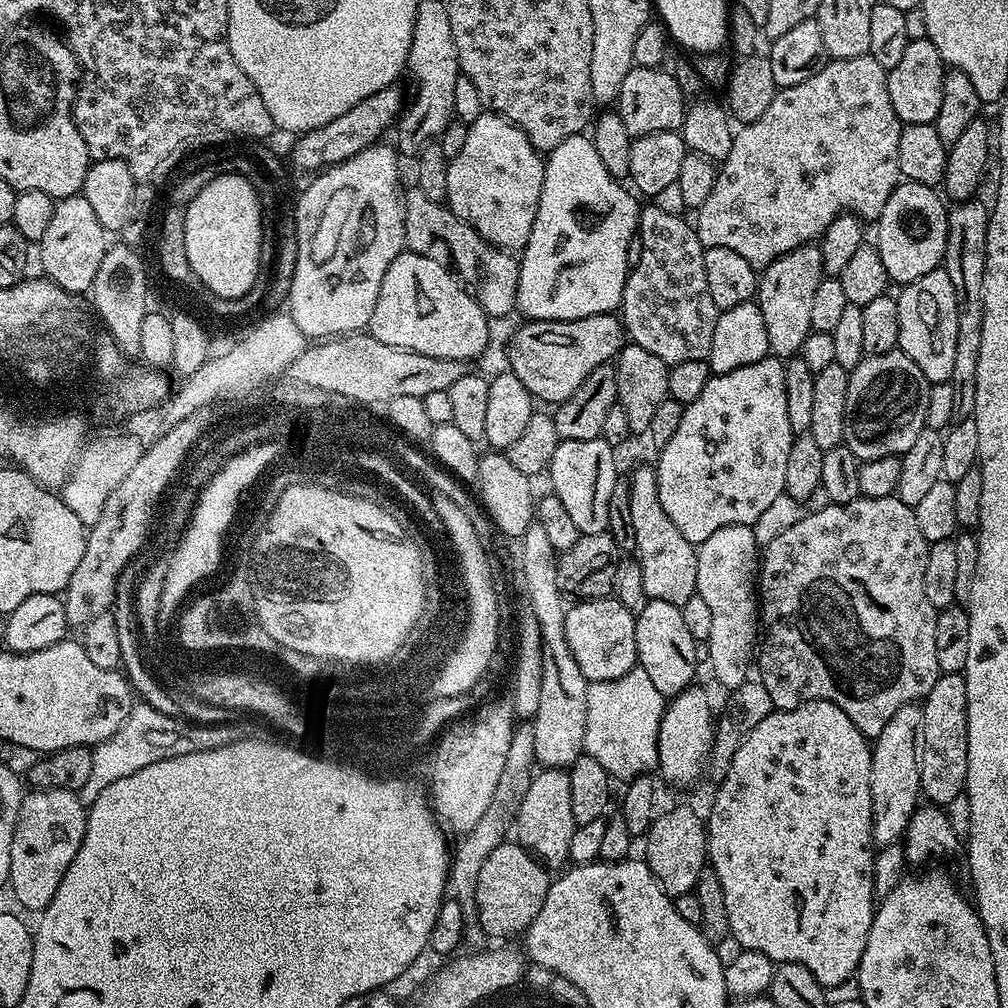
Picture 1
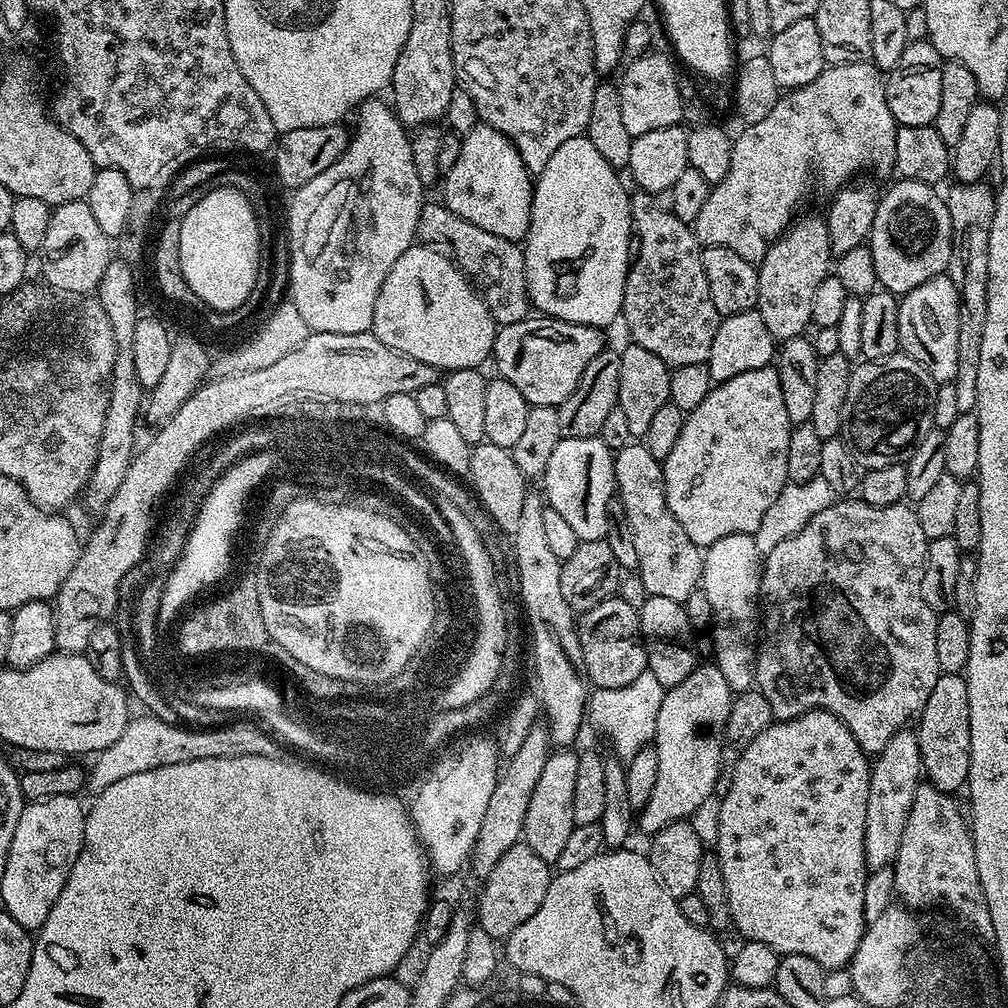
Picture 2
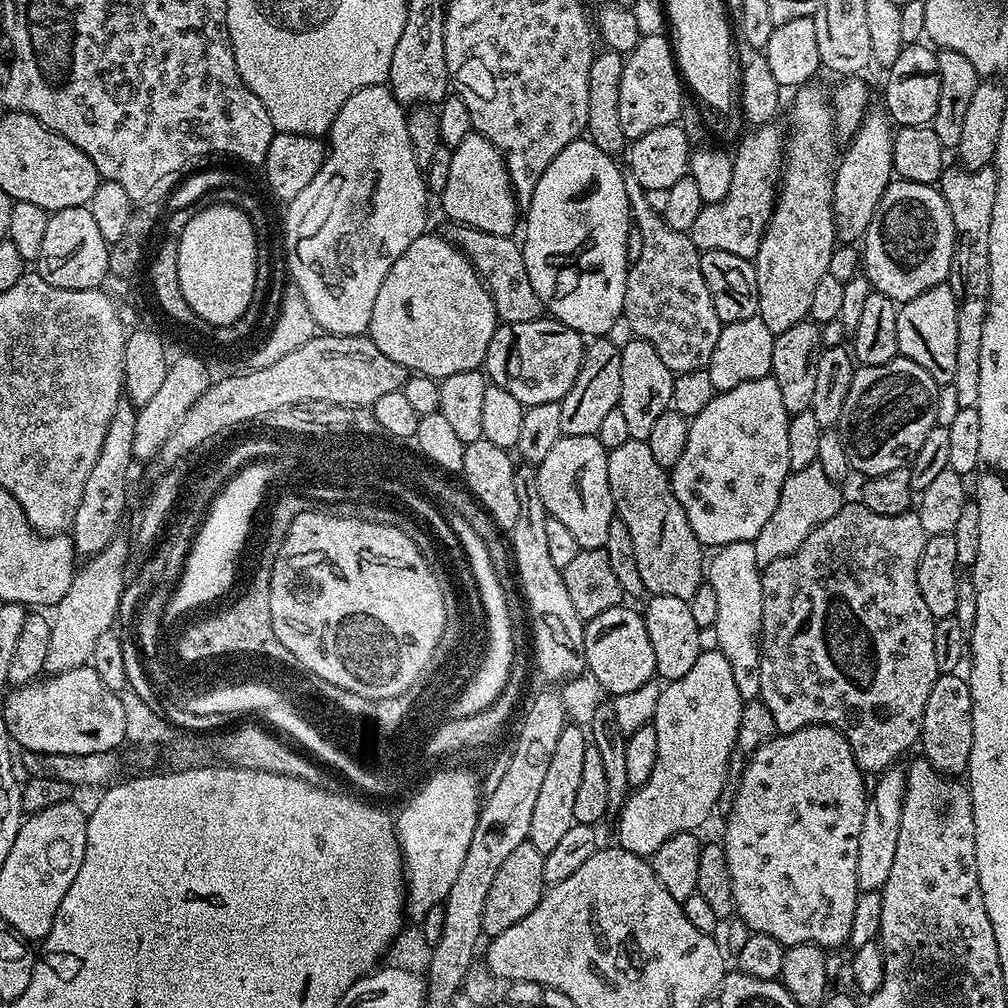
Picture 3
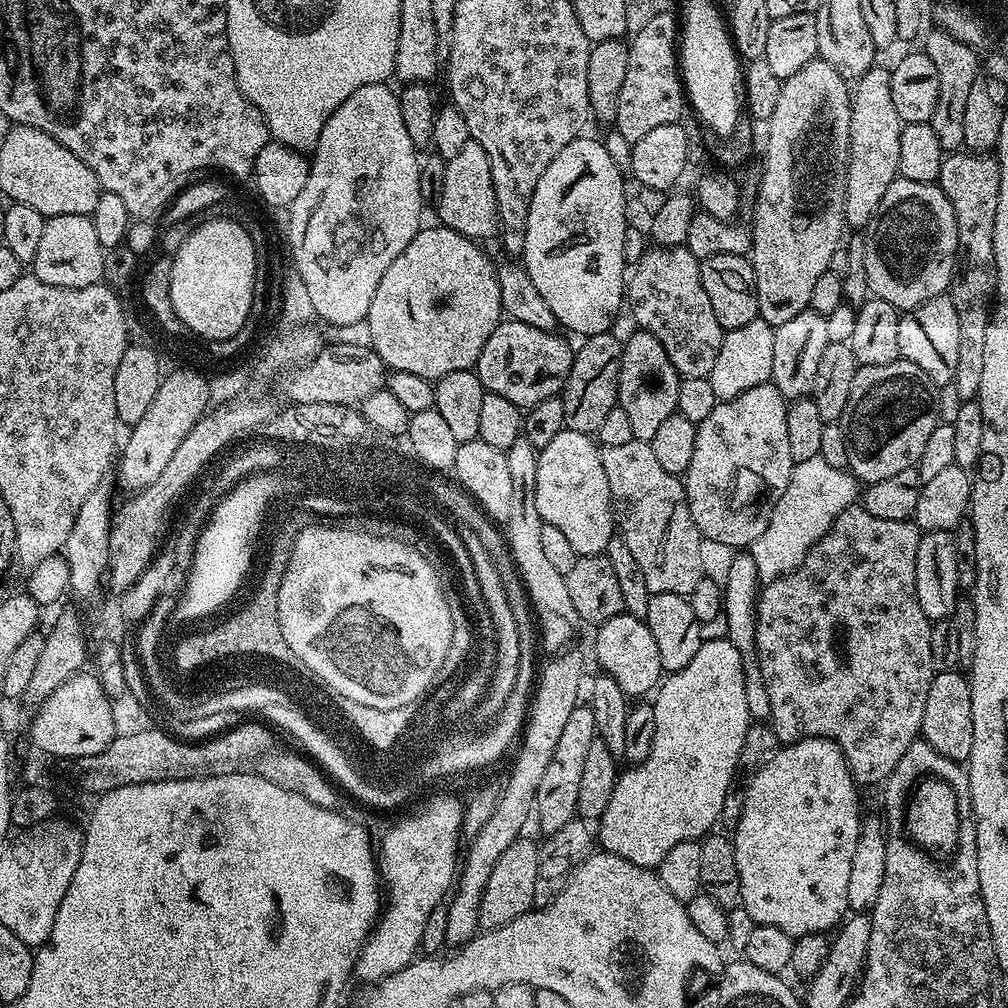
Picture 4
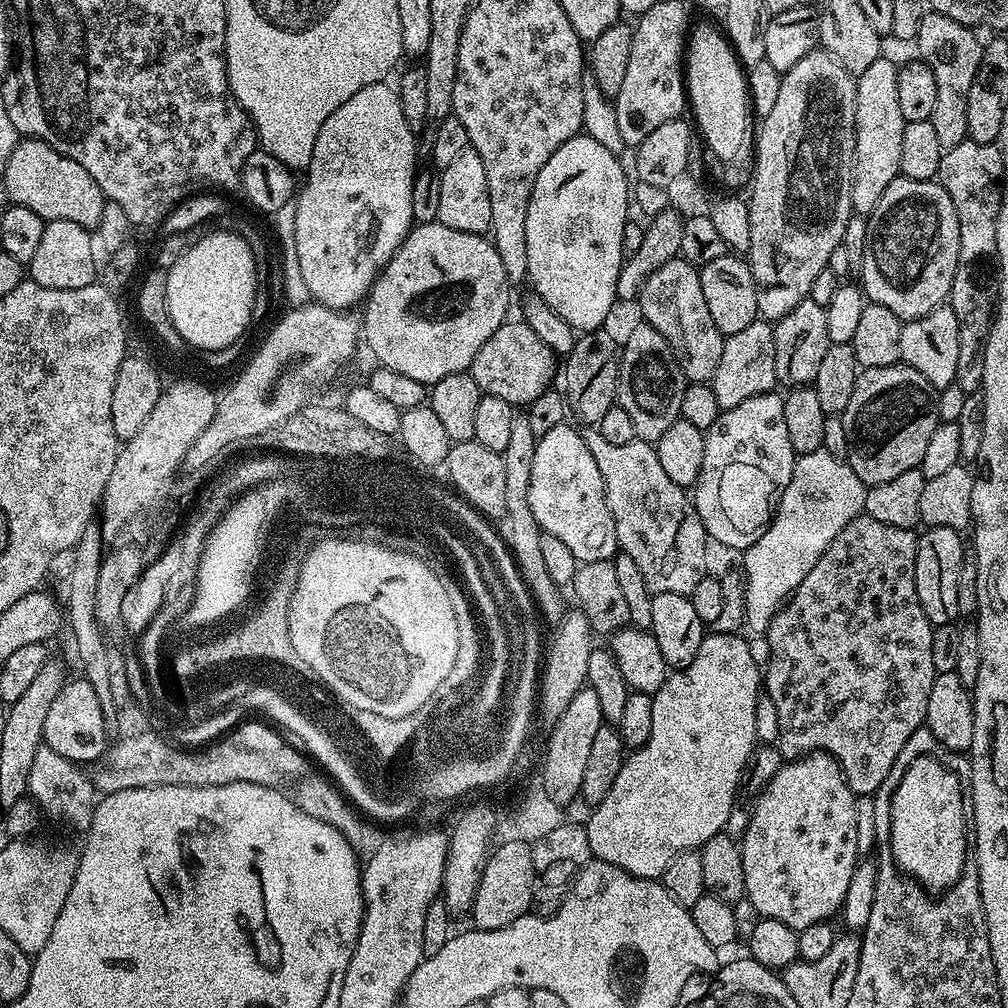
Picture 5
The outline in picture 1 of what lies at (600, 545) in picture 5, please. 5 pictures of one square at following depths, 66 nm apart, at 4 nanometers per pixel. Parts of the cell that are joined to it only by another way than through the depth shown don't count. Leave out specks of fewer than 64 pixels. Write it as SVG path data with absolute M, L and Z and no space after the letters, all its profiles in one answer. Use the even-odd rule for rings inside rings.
M603 438L595 440L561 440L554 458L548 465L547 475L552 475L551 491L566 506L574 526L585 536L605 531L608 526L610 494L614 494L614 482L618 479L613 445Z

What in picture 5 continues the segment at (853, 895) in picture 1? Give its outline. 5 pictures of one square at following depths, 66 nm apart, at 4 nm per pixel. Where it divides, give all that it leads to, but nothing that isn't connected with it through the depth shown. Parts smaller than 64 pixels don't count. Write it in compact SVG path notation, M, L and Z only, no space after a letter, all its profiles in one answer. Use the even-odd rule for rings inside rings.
M810 752L806 756L801 756L799 760L790 760L780 765L778 774L774 774L774 778L764 787L763 792L755 797L754 805L751 807L750 826L746 828L743 840L739 841L742 866L746 870L744 895L754 904L754 909L757 910L760 918L786 922L786 926L799 930L806 926L831 921L833 919L831 916L835 917L839 913L846 898L846 886L850 886L850 874L854 874L858 863L856 851L860 848L860 828L856 825L856 804L858 804L858 798L850 790L840 764L827 752Z

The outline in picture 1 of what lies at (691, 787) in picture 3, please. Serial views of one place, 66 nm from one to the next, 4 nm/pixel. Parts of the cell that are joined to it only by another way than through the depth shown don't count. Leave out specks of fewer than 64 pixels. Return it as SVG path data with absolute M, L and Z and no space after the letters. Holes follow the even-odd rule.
M699 686L687 688L667 701L657 740L658 771L672 784L692 784L705 771L712 754L714 708Z

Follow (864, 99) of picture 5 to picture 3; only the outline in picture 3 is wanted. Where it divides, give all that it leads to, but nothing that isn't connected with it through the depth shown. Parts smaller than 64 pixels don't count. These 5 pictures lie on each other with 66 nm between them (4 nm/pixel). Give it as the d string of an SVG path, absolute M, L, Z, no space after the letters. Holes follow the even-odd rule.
M880 110L869 111L868 115L865 116L863 122L861 122L859 128L855 132L851 133L850 140L852 142L849 144L848 149L843 149L842 155L839 157L838 163L836 165L836 175L832 181L832 188L834 190L834 226L836 227L836 239L840 244L851 244L855 245L857 242L863 241L866 230L870 226L870 218L874 218L874 210L878 210L878 202L882 198L882 194L888 188L889 184L892 183L894 179L894 173L892 171L892 151L894 150L894 142L892 137L894 135L894 125L887 115Z

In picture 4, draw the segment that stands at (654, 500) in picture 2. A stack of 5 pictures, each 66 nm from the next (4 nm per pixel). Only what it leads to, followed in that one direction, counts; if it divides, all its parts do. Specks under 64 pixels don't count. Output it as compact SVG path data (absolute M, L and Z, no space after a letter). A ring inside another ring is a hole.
M632 439L623 446L601 447L600 457L602 470L606 470L606 482L610 486L612 511L619 535L624 537L626 546L630 546L630 554L634 554L634 562L638 562L638 570L642 570L646 586L653 593L688 597L690 590L694 590L694 586L698 586L698 582L706 575L705 545L702 543L698 526L694 526L681 477L666 474L666 469L658 462L652 445L647 440Z

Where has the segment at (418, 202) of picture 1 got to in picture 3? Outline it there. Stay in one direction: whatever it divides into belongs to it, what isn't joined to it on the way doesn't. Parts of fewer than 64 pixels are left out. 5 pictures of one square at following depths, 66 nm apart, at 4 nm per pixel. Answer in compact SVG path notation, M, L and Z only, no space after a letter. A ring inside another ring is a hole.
M455 222L447 225L446 238L455 247L467 256L472 267L484 281L484 287L492 295L496 307L496 315L503 323L530 322L539 320L545 315L544 304L534 294L534 286L530 282L530 274L526 274L524 250L519 243L515 244L512 236L486 234L476 228Z

